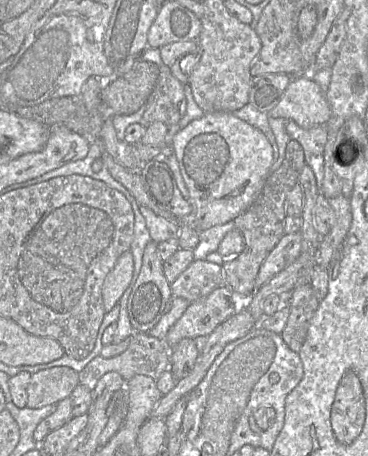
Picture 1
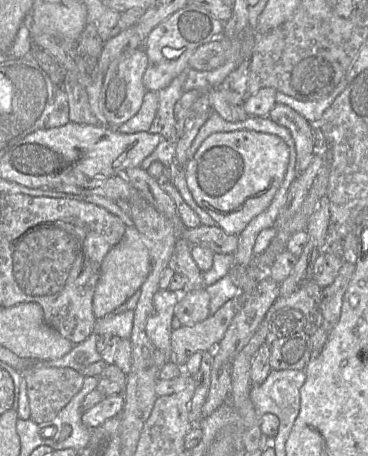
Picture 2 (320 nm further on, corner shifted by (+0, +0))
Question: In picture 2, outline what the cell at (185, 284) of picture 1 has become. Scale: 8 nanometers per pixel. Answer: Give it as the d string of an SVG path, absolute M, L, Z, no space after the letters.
M206 288L185 290L180 293L174 315L178 317L182 325L194 325L205 320L209 315L210 297Z

